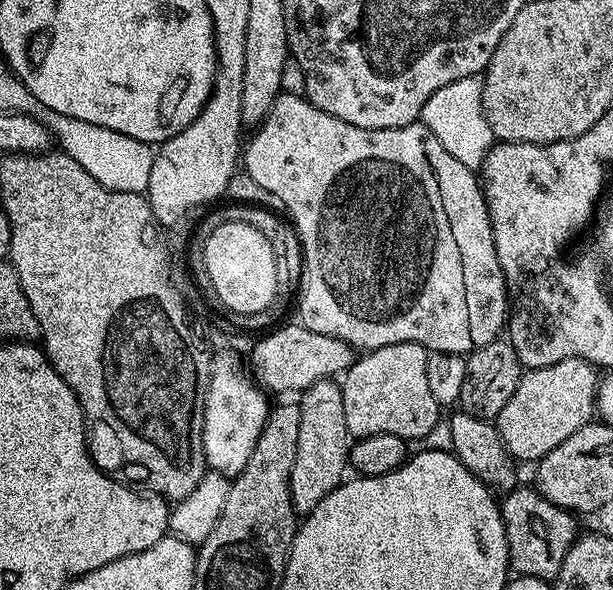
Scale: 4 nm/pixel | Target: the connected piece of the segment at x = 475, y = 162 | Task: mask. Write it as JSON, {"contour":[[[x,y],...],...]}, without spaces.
{"contour":[[[480,76],[458,78],[458,82],[442,86],[442,90],[438,90],[428,99],[426,106],[422,106],[419,119],[419,123],[427,126],[430,134],[434,134],[434,138],[442,142],[442,147],[453,158],[458,158],[462,166],[473,170],[483,169],[486,154],[494,143],[490,122],[486,122],[486,114],[482,110],[483,89],[484,81]]]}

